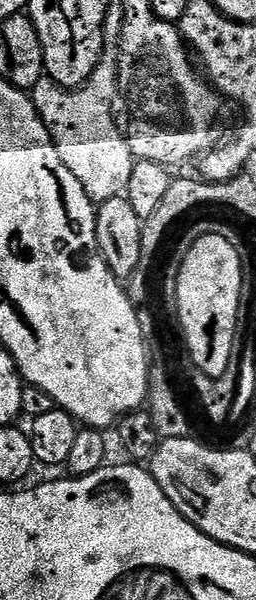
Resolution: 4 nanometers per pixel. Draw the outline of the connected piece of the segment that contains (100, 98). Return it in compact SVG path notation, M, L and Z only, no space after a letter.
M103 59L93 75L77 89L66 89L44 75L32 91L36 111L45 123L46 130L50 132L51 139L54 140L56 151L60 151L60 159L64 159L64 167L68 167L68 171L72 171L72 175L80 179L80 187L84 187L90 200L95 203L123 196L128 187L128 179L132 179L132 167L136 159L130 150L127 134L123 130L121 133L114 122L114 100L119 100L119 97L118 62L114 59Z

